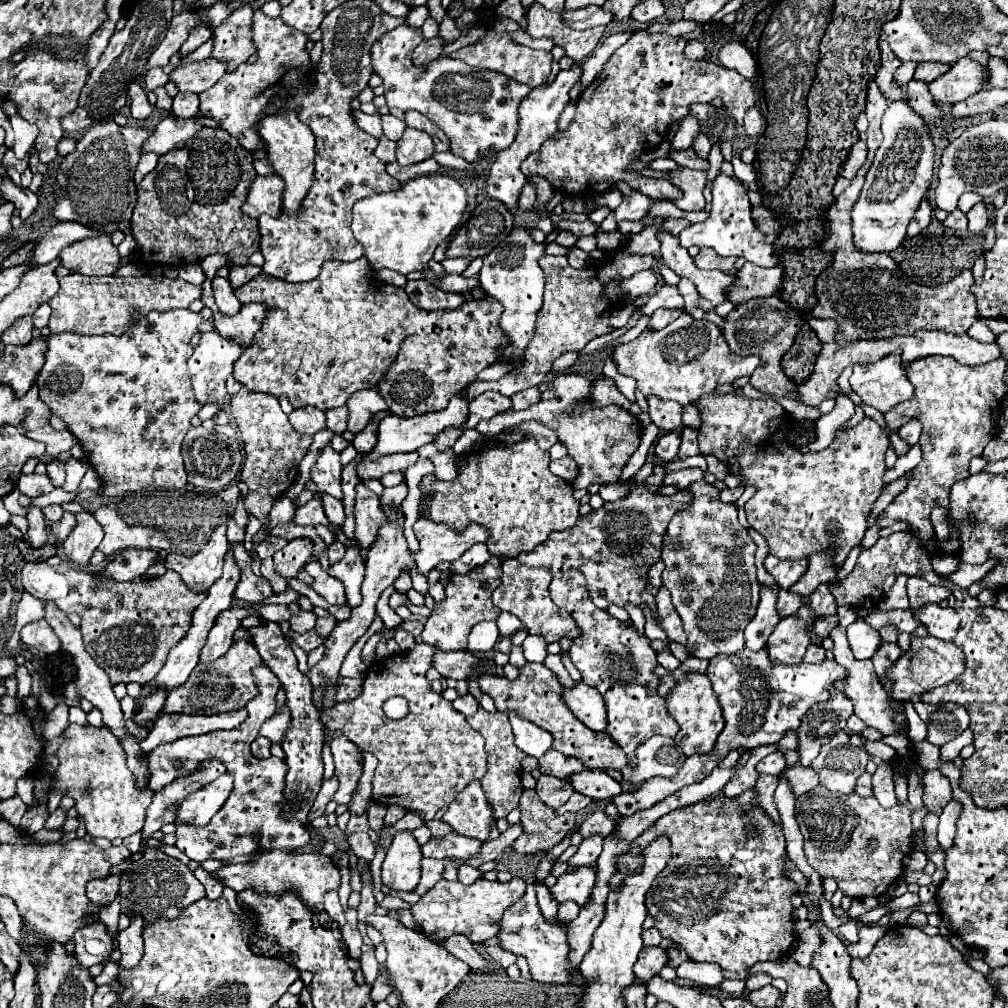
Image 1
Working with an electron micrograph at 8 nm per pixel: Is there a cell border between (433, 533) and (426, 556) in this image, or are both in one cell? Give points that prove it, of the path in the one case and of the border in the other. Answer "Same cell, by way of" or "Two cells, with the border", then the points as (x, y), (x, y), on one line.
Same cell, by way of (431, 545)

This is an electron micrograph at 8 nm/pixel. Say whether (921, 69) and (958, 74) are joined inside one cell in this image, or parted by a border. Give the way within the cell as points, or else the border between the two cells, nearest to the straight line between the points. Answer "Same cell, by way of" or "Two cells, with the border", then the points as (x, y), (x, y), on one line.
Two cells, with the border (929, 85), (930, 82), (948, 72), (951, 65)

